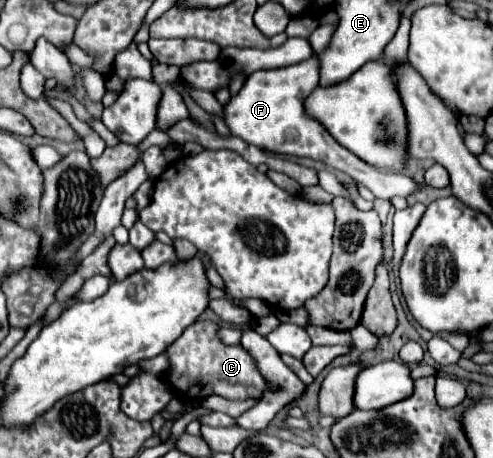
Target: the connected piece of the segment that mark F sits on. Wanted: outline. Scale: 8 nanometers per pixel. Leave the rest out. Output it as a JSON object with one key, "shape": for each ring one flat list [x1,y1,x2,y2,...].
{"shape":[[315,55,289,67,257,71,249,75,243,89,235,97,231,97,229,105,225,107,225,123,229,125,233,135,245,139,255,147,279,155,309,157,313,161,323,161,327,167,347,173,355,185,365,185,379,199,391,199,395,195,401,197,411,195,419,187,413,179,409,179,403,173,385,173,367,165,357,155,339,145,317,119,305,113,303,103,309,97,309,93,319,85,317,79,319,79,319,63]]}

